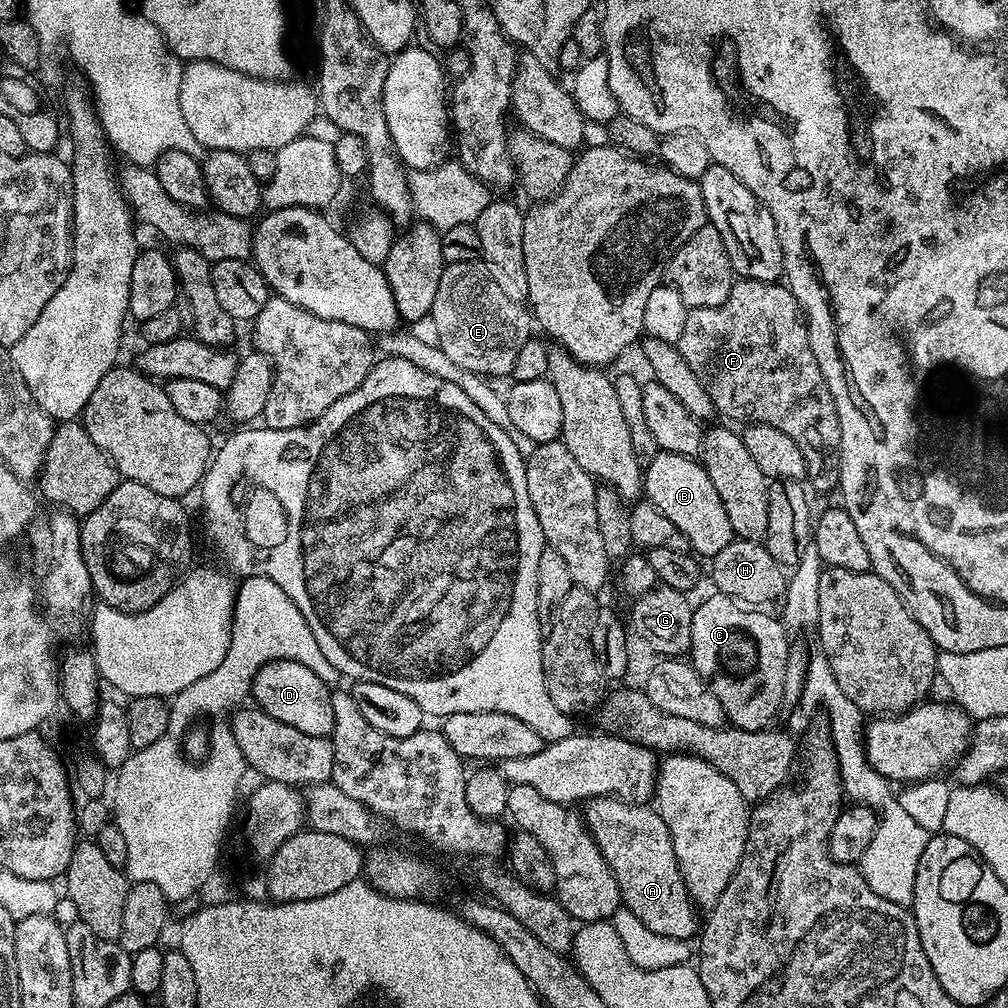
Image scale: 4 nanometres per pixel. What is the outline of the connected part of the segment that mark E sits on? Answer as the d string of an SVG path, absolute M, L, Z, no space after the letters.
M483 259L445 264L430 321L436 327L435 339L450 362L485 378L507 377L514 358L518 358L518 350L533 335L534 320L529 309L499 284L484 264L487 263Z

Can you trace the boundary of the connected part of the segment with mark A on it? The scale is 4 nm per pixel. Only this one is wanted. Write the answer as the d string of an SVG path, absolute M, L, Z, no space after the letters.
M596 796L583 805L584 825L602 850L606 866L618 882L623 907L638 916L647 929L665 938L691 941L698 932L697 905L684 885L670 830L655 807L629 804L614 796Z

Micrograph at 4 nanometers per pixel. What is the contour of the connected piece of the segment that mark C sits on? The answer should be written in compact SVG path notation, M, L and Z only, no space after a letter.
M711 595L692 609L690 664L721 702L731 727L767 728L784 704L786 662L790 651L788 632L775 616L753 612L728 596Z

